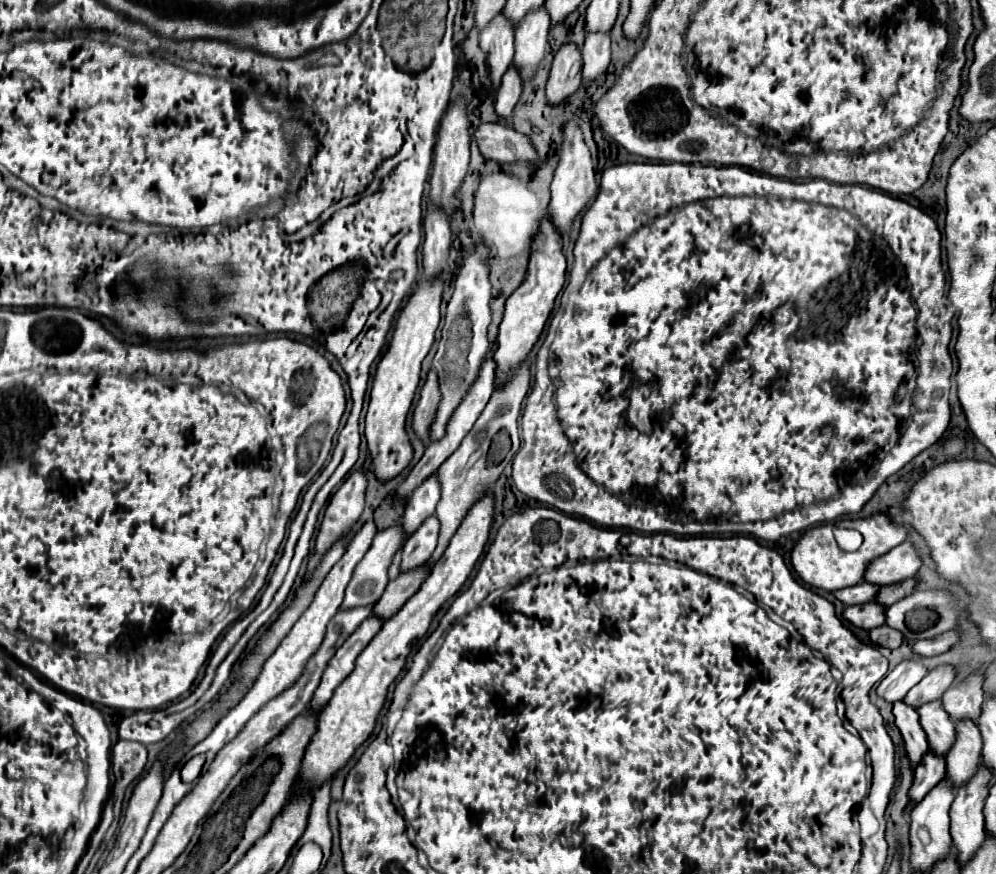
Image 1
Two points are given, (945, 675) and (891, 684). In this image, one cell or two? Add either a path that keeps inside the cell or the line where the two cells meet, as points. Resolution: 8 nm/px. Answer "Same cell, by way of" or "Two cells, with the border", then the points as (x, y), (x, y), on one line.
Two cells, with the border (904, 701), (904, 699), (907, 697), (907, 694), (911, 691), (911, 688), (914, 688), (917, 684), (919, 684), (919, 682), (928, 674), (928, 671)

